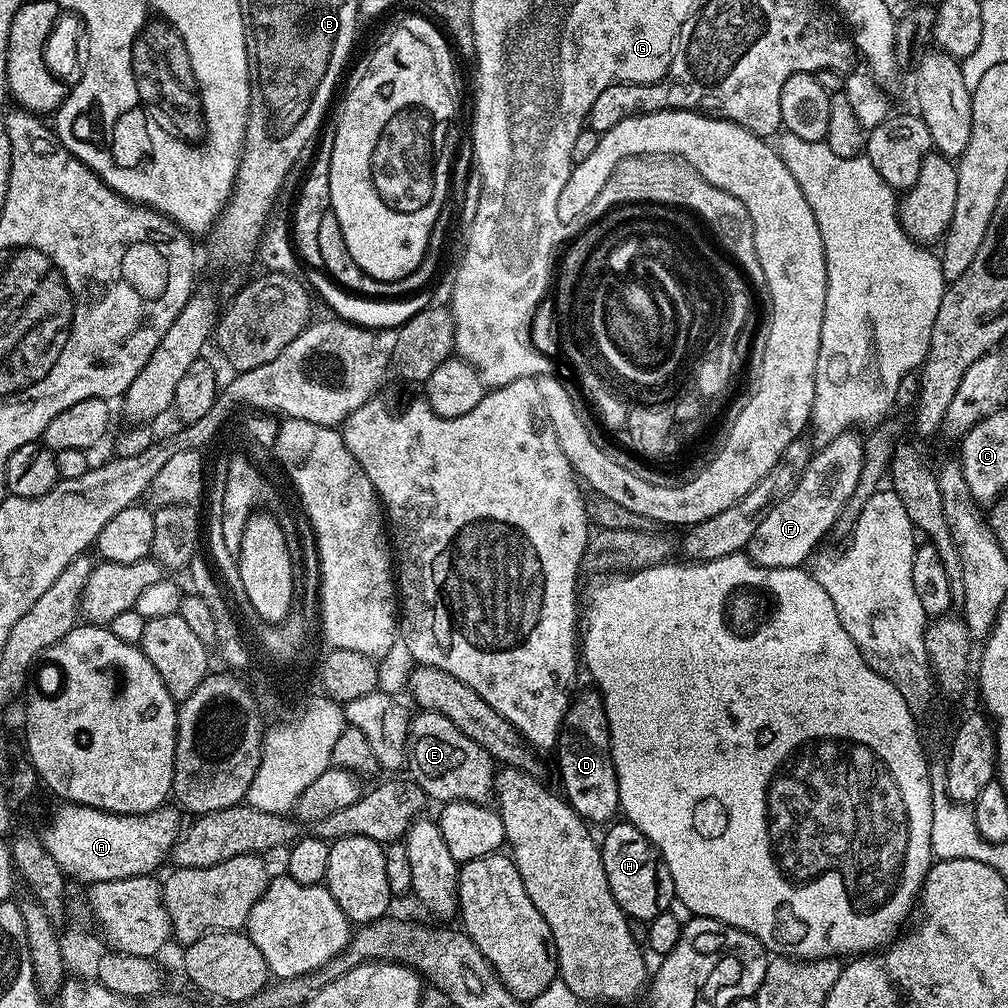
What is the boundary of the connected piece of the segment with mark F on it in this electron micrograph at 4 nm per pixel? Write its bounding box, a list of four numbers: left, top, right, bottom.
[746,431,864,568]

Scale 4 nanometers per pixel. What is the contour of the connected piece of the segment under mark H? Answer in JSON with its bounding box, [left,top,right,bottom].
[599,822,676,921]

